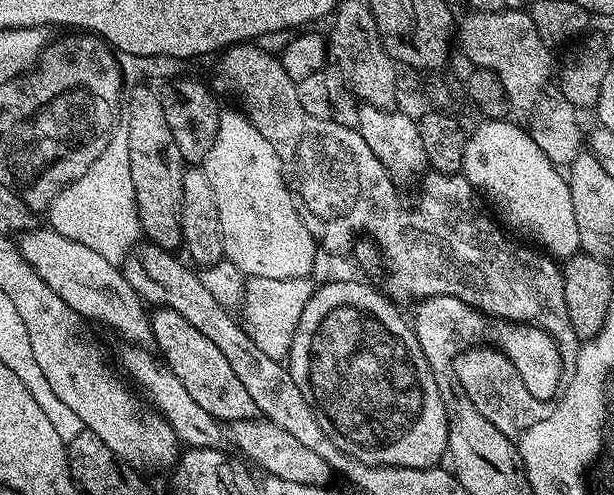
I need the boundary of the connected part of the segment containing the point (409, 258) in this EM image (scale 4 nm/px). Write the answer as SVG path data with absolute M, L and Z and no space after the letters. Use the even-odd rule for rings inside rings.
M237 44L229 46L219 58L221 80L240 97L239 109L244 117L251 120L254 128L258 128L258 132L262 132L270 144L274 144L274 152L278 152L284 178L298 203L301 219L309 229L310 236L325 251L344 250L347 246L349 249L353 245L354 239L344 226L348 206L350 232L360 236L360 226L366 224L366 236L368 228L378 234L380 226L382 242L378 248L386 260L389 274L385 291L393 301L404 304L406 300L416 302L435 295L458 296L485 315L496 314L500 320L529 324L544 331L555 343L563 369L570 372L576 366L582 340L574 332L570 316L567 315L561 267L549 255L504 236L501 225L494 220L493 223L478 204L479 195L463 173L425 173L424 191L420 194L418 210L408 210L402 205L400 194L396 191L397 183L389 176L382 160L370 152L370 144L362 140L356 129L351 125L339 126L335 120L316 119L302 108L298 100L298 82L287 74L276 54L263 50L260 44Z

